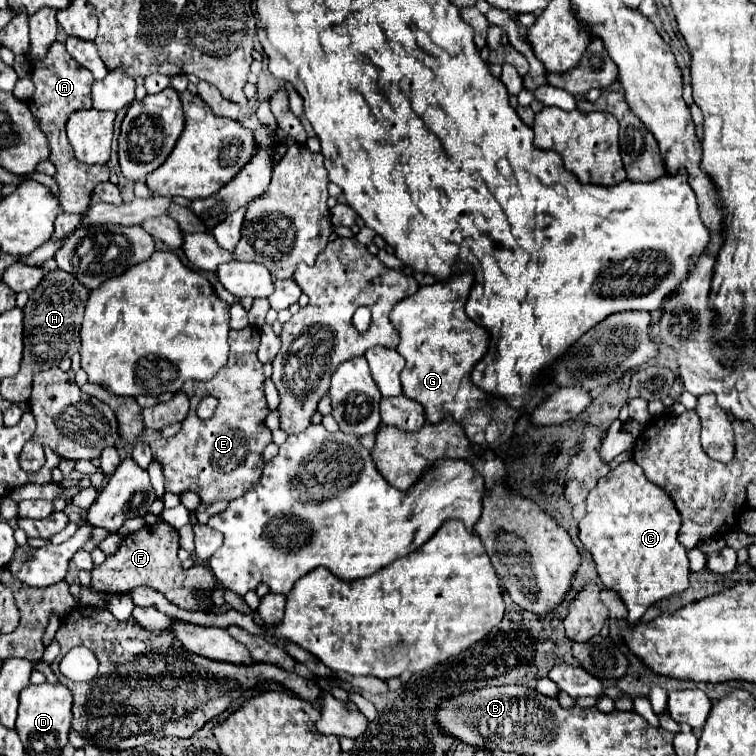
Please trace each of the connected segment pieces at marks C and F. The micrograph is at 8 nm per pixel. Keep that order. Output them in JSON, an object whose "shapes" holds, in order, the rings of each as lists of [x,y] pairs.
{"shapes":[[[[633,459],[611,469],[591,489],[579,539],[591,551],[601,583],[617,591],[627,605],[631,623],[639,621],[649,605],[687,589],[689,559],[687,549],[677,541],[679,527],[681,513],[669,493],[651,483]]],[[[159,521],[153,527],[147,525],[141,531],[133,533],[133,535],[127,535],[113,555],[109,555],[99,567],[93,567],[91,587],[97,589],[97,591],[107,591],[107,593],[127,593],[127,591],[131,591],[139,585],[147,585],[147,587],[153,587],[159,593],[163,593],[171,603],[175,603],[181,609],[187,609],[187,611],[215,611],[215,605],[213,605],[213,599],[211,599],[211,589],[217,583],[215,575],[211,575],[211,569],[207,565],[193,565],[191,569],[183,569],[181,559],[177,557],[177,551],[179,551],[179,533],[169,523]]]]}

